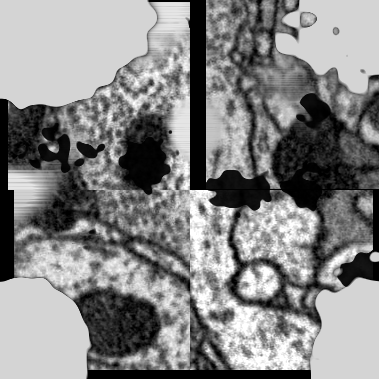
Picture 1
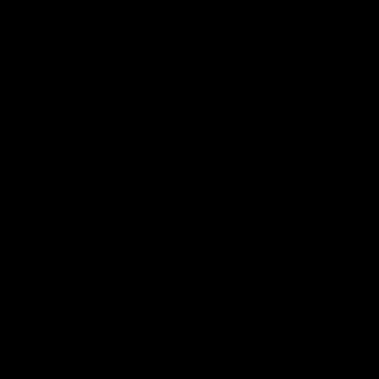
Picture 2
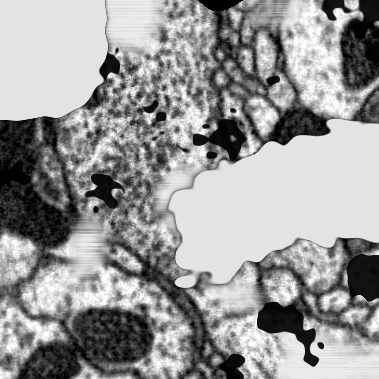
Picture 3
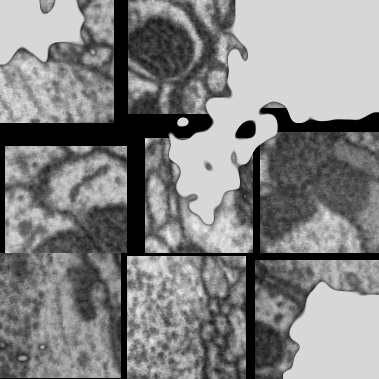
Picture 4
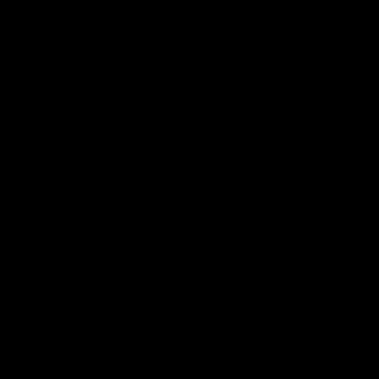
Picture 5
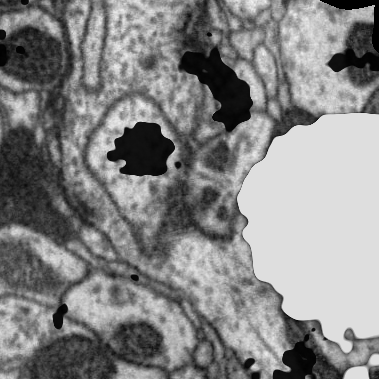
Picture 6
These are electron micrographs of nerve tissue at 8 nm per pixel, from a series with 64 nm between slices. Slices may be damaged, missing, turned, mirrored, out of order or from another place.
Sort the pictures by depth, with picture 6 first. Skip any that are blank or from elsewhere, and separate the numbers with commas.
6, 4, 3, 1

